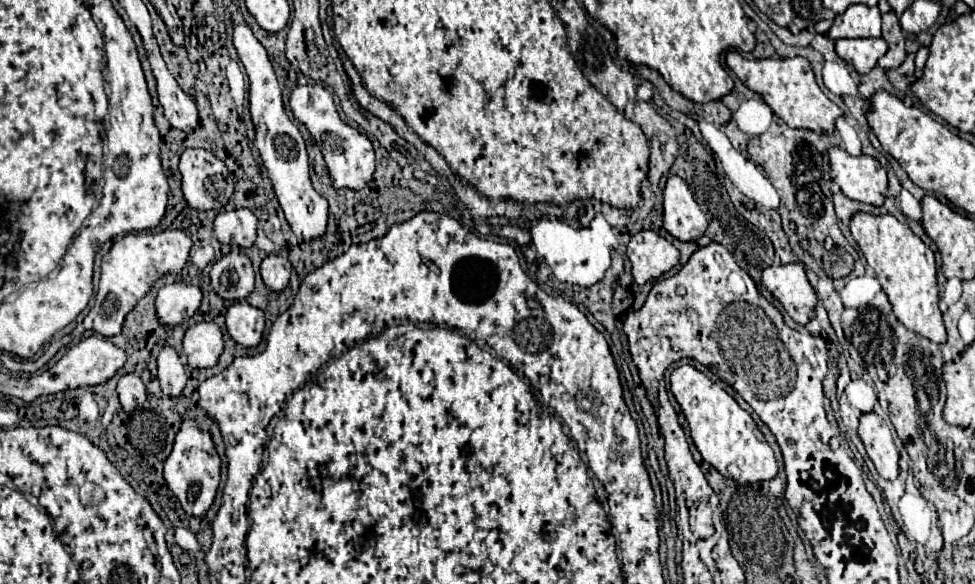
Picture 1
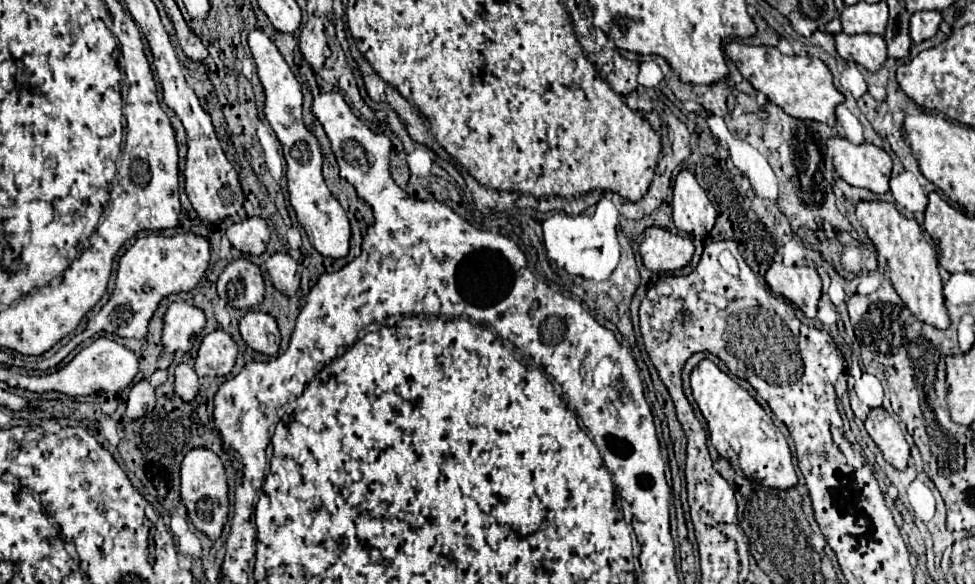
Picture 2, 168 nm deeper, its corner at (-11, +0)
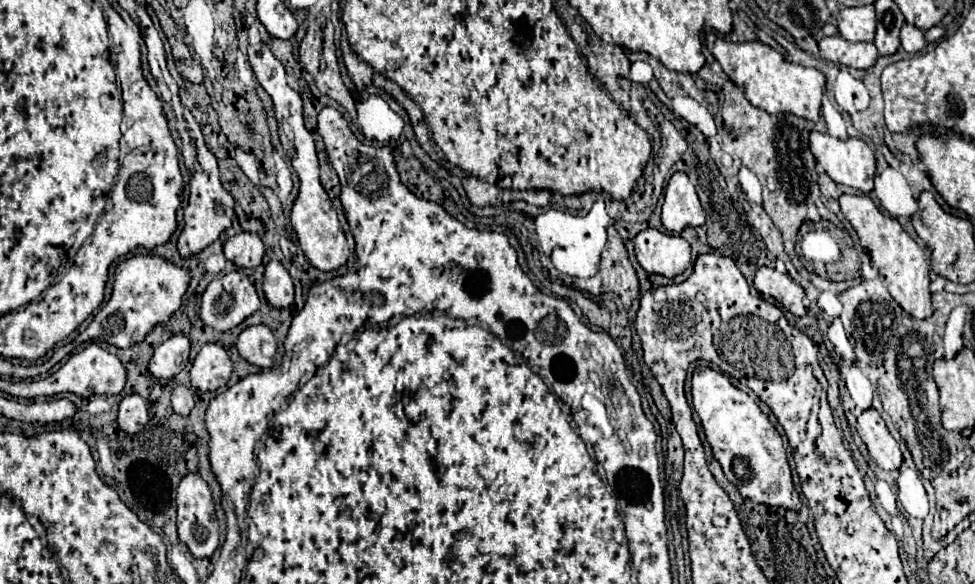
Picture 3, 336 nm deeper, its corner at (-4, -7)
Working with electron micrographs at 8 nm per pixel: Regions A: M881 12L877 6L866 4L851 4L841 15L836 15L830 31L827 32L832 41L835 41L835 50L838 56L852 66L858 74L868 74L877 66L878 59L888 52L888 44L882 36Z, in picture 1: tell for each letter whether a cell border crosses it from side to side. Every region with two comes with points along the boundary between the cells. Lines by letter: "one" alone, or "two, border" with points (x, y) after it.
A: two, border (880, 38), (842, 37), (835, 41)

